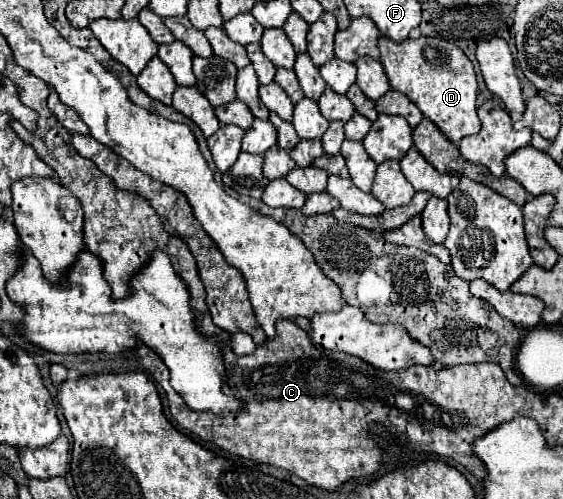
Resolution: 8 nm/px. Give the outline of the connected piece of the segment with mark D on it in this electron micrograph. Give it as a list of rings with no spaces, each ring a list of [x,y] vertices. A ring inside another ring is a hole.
[[[387,37],[379,39],[379,61],[387,73],[391,87],[407,95],[425,117],[429,117],[455,145],[467,137],[479,133],[479,117],[475,109],[477,79],[473,63],[453,43],[439,37],[419,37],[395,43]]]

